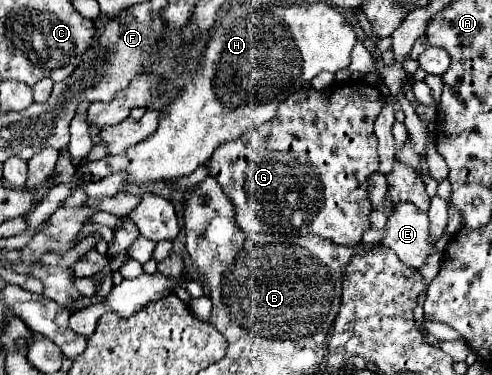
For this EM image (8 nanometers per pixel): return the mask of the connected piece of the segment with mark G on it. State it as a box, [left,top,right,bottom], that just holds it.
[209,82,383,246]

